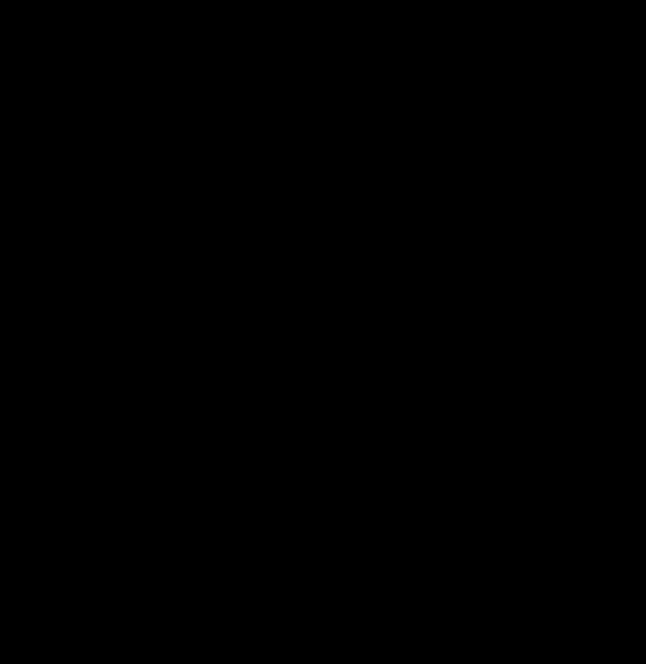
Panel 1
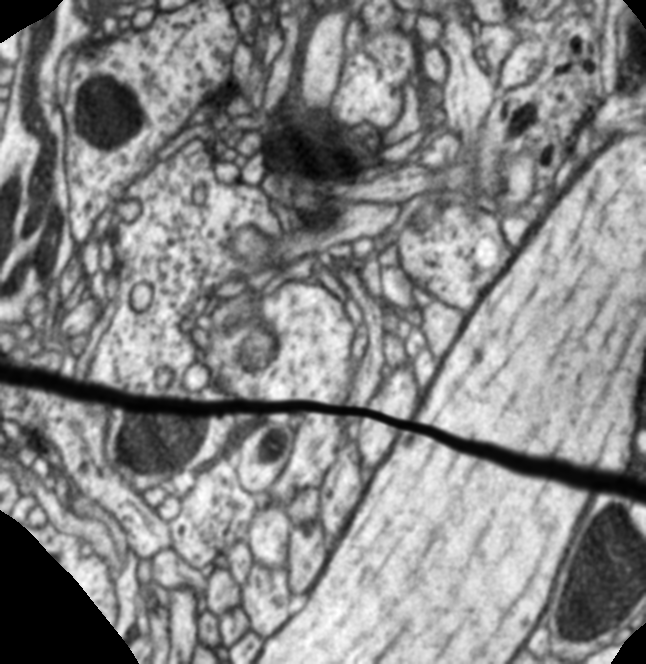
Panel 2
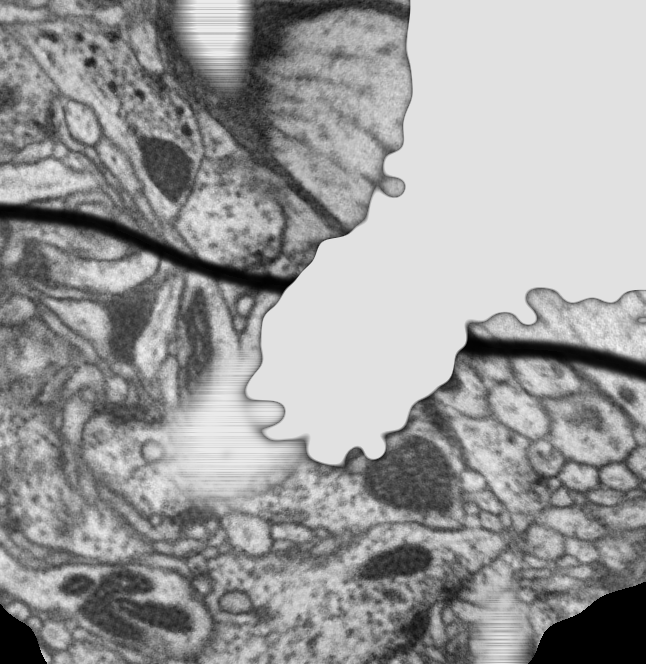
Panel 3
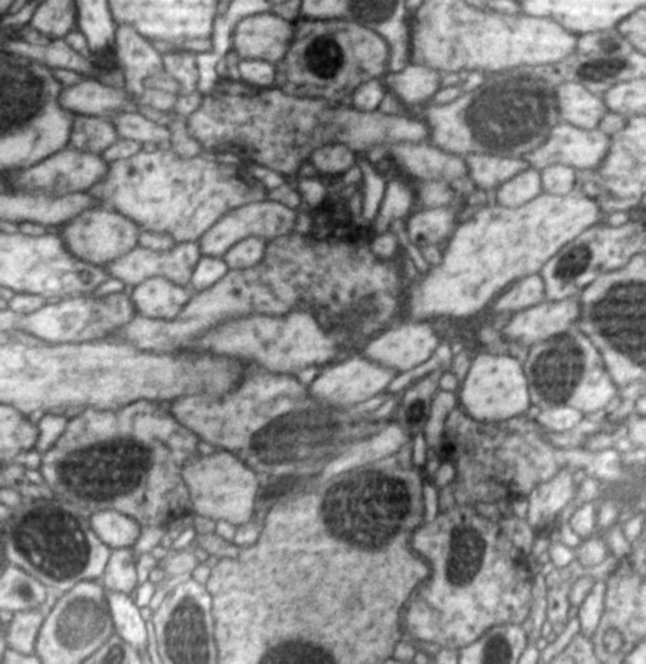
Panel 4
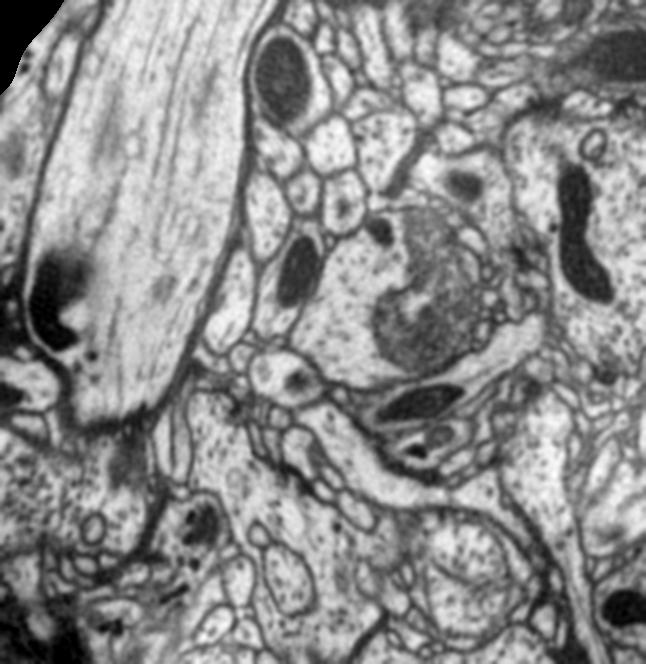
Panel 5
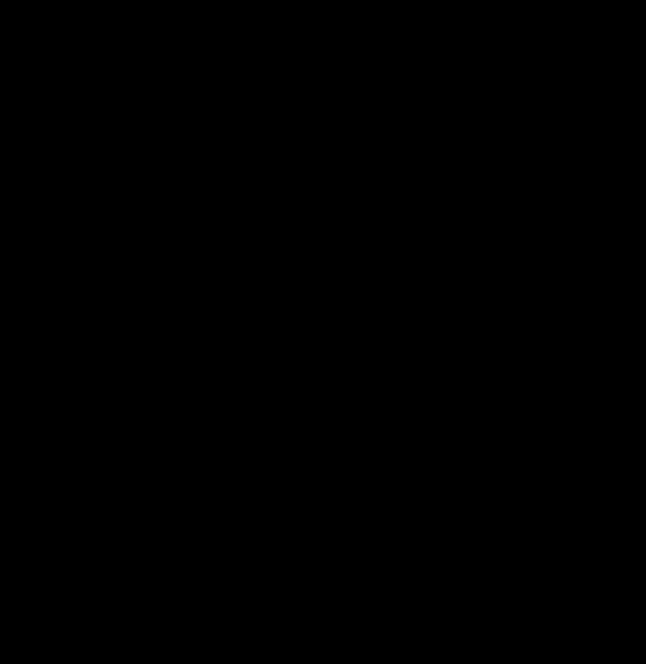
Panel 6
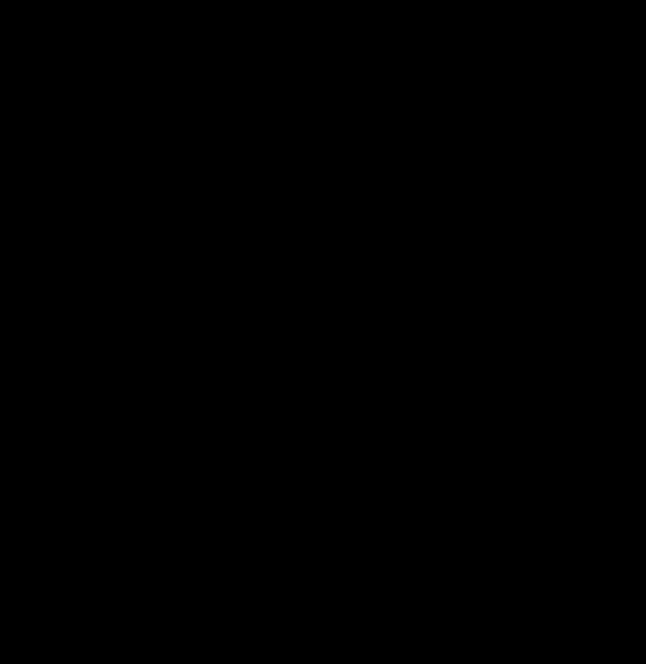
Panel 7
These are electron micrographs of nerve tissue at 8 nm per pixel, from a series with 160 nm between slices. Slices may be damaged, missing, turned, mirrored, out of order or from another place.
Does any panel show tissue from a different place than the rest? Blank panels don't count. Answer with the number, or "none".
4

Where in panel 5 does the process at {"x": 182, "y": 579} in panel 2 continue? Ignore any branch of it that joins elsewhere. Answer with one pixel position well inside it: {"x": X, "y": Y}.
{"x": 455, "y": 63}

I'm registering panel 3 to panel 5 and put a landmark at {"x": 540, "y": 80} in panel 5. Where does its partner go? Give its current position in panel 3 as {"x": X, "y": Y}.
{"x": 478, "y": 586}

